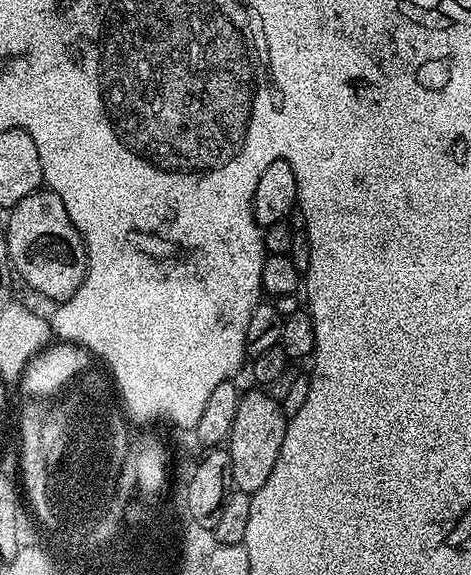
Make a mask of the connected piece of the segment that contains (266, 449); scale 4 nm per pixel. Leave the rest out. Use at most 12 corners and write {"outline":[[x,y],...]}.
{"outline":[[269,391],[243,395],[232,422],[230,478],[268,482],[287,415]]}

